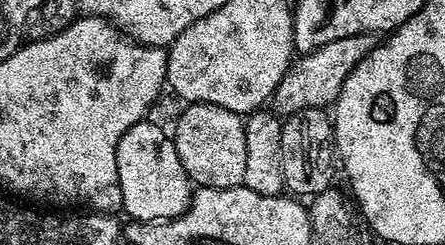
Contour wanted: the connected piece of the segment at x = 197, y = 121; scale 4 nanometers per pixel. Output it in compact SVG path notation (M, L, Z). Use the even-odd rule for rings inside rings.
M213 103L185 104L183 108L176 121L176 130L173 128L170 136L188 180L201 189L229 189L243 185L246 175L245 118Z

